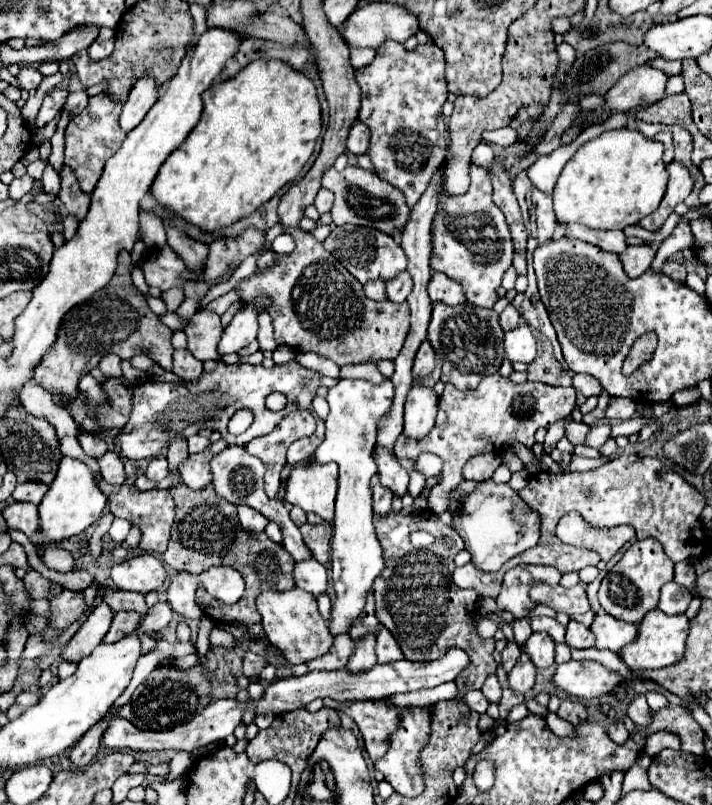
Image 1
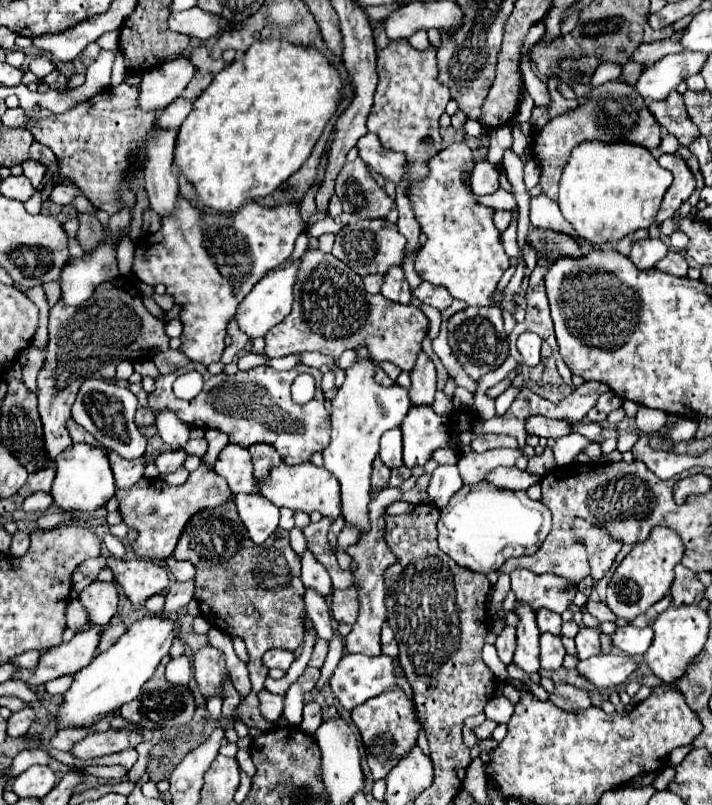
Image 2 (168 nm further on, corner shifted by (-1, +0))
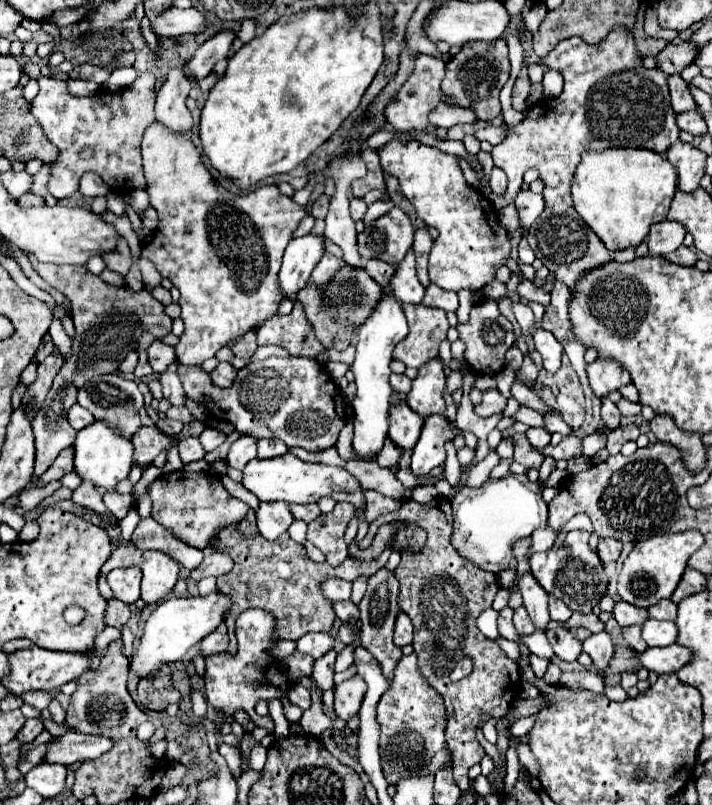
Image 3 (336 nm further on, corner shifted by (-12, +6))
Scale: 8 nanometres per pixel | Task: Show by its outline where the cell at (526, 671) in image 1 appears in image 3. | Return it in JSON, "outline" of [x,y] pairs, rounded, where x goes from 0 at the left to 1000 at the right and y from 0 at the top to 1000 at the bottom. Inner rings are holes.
{"outline":[[[744,709],[730,717],[728,732],[736,742],[736,754],[742,757],[753,781],[764,784],[767,774],[772,771],[772,766],[770,766],[770,737],[764,734],[764,729],[758,729],[758,724],[747,717]]]}

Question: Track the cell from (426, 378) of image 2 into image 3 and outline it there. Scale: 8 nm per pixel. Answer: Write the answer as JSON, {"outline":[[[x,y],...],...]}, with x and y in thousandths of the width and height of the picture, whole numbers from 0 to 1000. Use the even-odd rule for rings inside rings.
{"outline":[[[601,448],[587,458],[587,468],[579,473],[579,486],[570,491],[570,501],[590,518],[621,516],[626,501],[621,496],[621,483],[626,478],[621,448]]]}

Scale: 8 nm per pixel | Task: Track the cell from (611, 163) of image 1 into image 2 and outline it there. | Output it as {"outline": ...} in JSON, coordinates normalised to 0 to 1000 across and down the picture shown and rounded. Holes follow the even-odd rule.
{"outline":[[[822,175],[805,185],[791,210],[782,252],[791,270],[808,282],[808,287],[816,294],[827,297],[836,304],[844,304],[853,299],[864,302],[872,294],[892,289],[895,284],[909,284],[920,275],[928,247],[940,235],[942,225],[945,225],[945,217],[923,202],[923,198],[909,183],[900,183],[895,178],[878,178],[878,175],[864,175],[864,178]]]}

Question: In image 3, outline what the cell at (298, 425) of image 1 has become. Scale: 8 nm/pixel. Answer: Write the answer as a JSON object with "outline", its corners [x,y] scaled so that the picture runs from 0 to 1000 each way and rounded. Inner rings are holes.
{"outline":[[[365,545],[362,548],[362,568],[365,570],[382,570],[402,563],[402,553],[393,545]]]}

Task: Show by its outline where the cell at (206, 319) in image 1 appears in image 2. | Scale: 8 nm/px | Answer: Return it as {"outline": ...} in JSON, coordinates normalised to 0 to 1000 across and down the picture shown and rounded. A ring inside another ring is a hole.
{"outline":[[[251,245],[249,267],[229,272],[218,292],[204,292],[192,299],[204,304],[190,307],[187,339],[206,354],[229,352],[243,371],[254,371],[254,436],[268,448],[294,453],[310,446],[316,406],[322,396],[327,396],[338,371],[375,337],[386,334],[409,317],[412,302],[426,284],[428,277],[414,252],[383,260],[347,252],[330,267],[282,267],[268,252]],[[308,314],[316,314],[316,322]]]}

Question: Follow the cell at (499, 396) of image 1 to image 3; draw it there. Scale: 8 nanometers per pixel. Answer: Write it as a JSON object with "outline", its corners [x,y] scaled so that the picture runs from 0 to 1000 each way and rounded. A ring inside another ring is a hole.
{"outline":[[[837,446],[826,453],[826,461],[831,461],[829,478],[837,493],[851,493],[854,488],[885,476],[885,463],[874,458],[862,446]]]}

